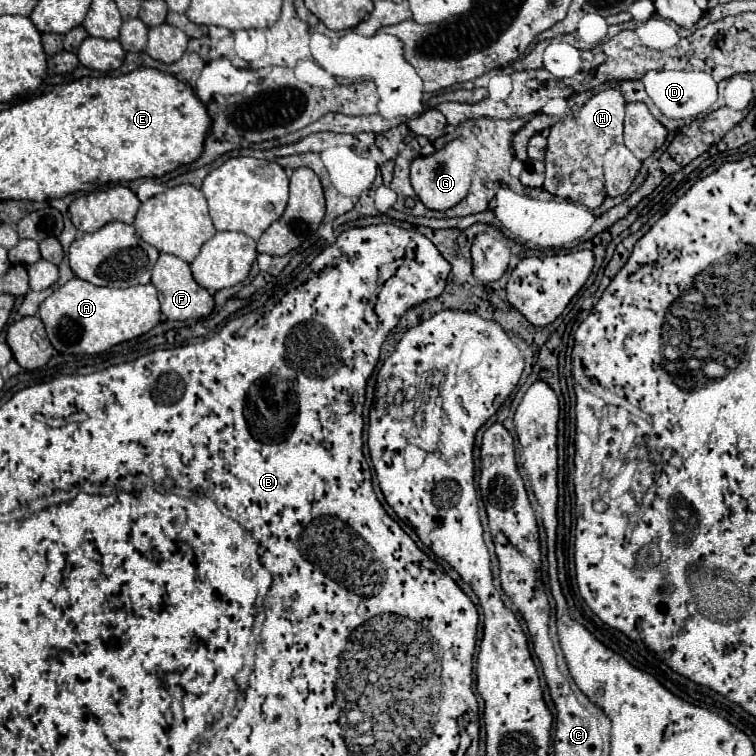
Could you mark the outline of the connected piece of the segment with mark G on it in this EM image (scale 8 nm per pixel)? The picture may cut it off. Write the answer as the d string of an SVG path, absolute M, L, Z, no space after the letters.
M457 138L431 156L415 158L410 166L410 181L419 200L431 210L447 210L459 204L467 196L471 184L471 162L463 160L463 140Z

